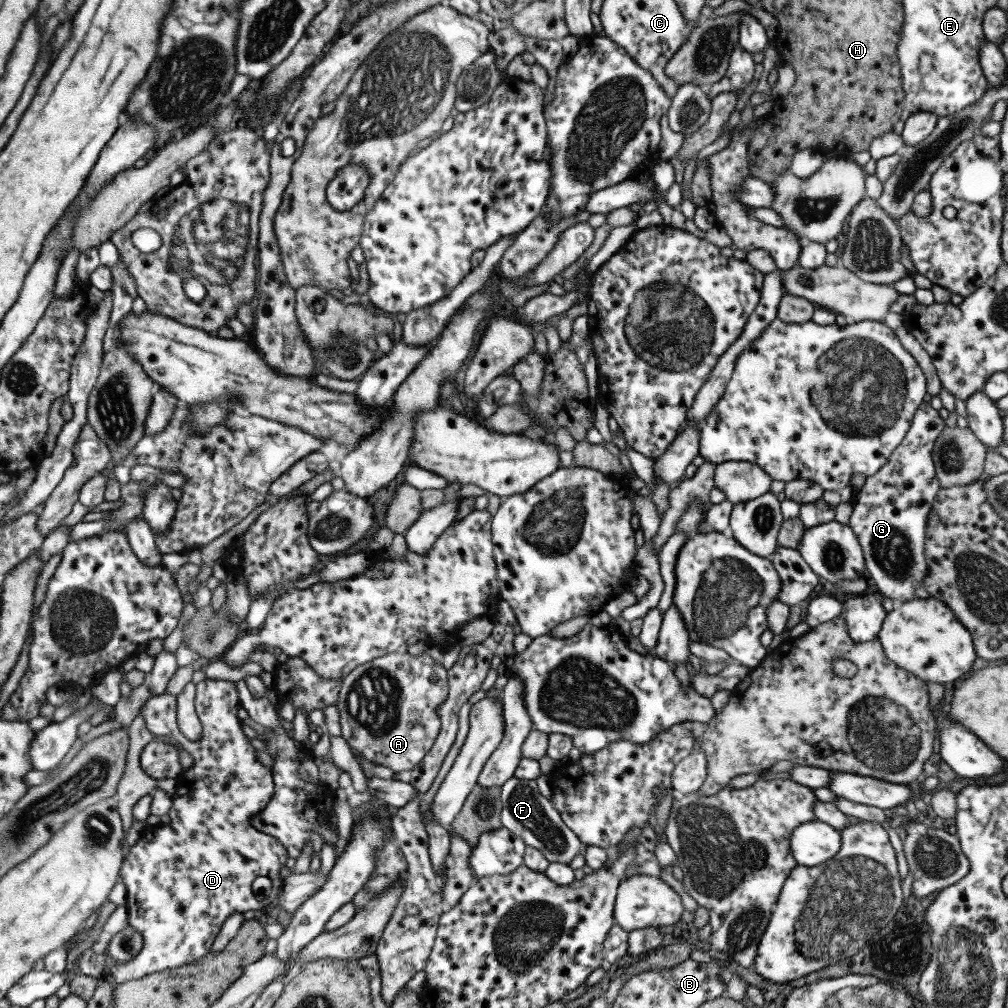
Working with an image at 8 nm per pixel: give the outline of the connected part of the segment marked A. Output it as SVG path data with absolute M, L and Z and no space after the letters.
M400 649L361 664L342 679L336 708L340 711L340 736L346 739L352 752L358 751L368 761L391 768L392 772L407 775L414 765L422 762L424 755L434 746L441 729L439 708L448 696L448 671L442 662L422 653L412 656Z

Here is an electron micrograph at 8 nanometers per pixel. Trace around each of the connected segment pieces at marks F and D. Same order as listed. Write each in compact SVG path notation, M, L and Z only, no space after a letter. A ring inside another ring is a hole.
M512 777L500 787L500 792L502 802L500 817L503 827L522 838L527 846L541 850L550 863L570 865L578 853L583 853L584 846L579 837L567 828L561 815L554 809L553 802L542 796L536 780Z
M206 680L195 684L195 711L202 723L202 736L197 742L189 742L180 732L177 724L177 696L164 692L152 695L139 714L144 715L148 730L158 739L170 739L178 747L183 747L194 758L191 767L183 769L176 778L176 791L171 795L172 807L170 824L147 826L138 842L131 847L123 860L120 877L127 888L126 908L128 921L144 936L144 947L134 958L126 962L116 962L107 956L107 968L116 984L138 980L142 976L192 964L211 952L213 943L222 929L223 922L234 912L259 911L277 900L283 880L280 870L286 867L288 850L270 834L264 834L252 826L270 800L274 797L274 781L270 767L260 763L256 749L240 727L237 712L241 704L236 684L230 680ZM259 876L272 881L272 890L263 900L257 900L252 891L252 883Z

